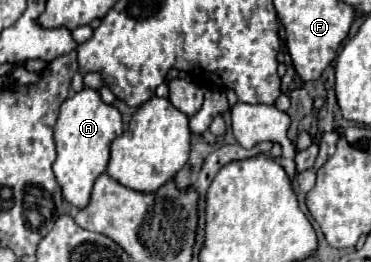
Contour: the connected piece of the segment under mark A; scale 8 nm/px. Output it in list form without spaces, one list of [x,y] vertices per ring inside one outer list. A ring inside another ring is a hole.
[[[83,88],[75,96],[61,104],[57,124],[53,126],[53,140],[57,146],[57,158],[53,162],[53,174],[63,190],[63,198],[75,206],[85,208],[91,198],[93,182],[105,172],[109,162],[111,142],[123,132],[121,114],[115,106],[105,104],[97,90]]]

